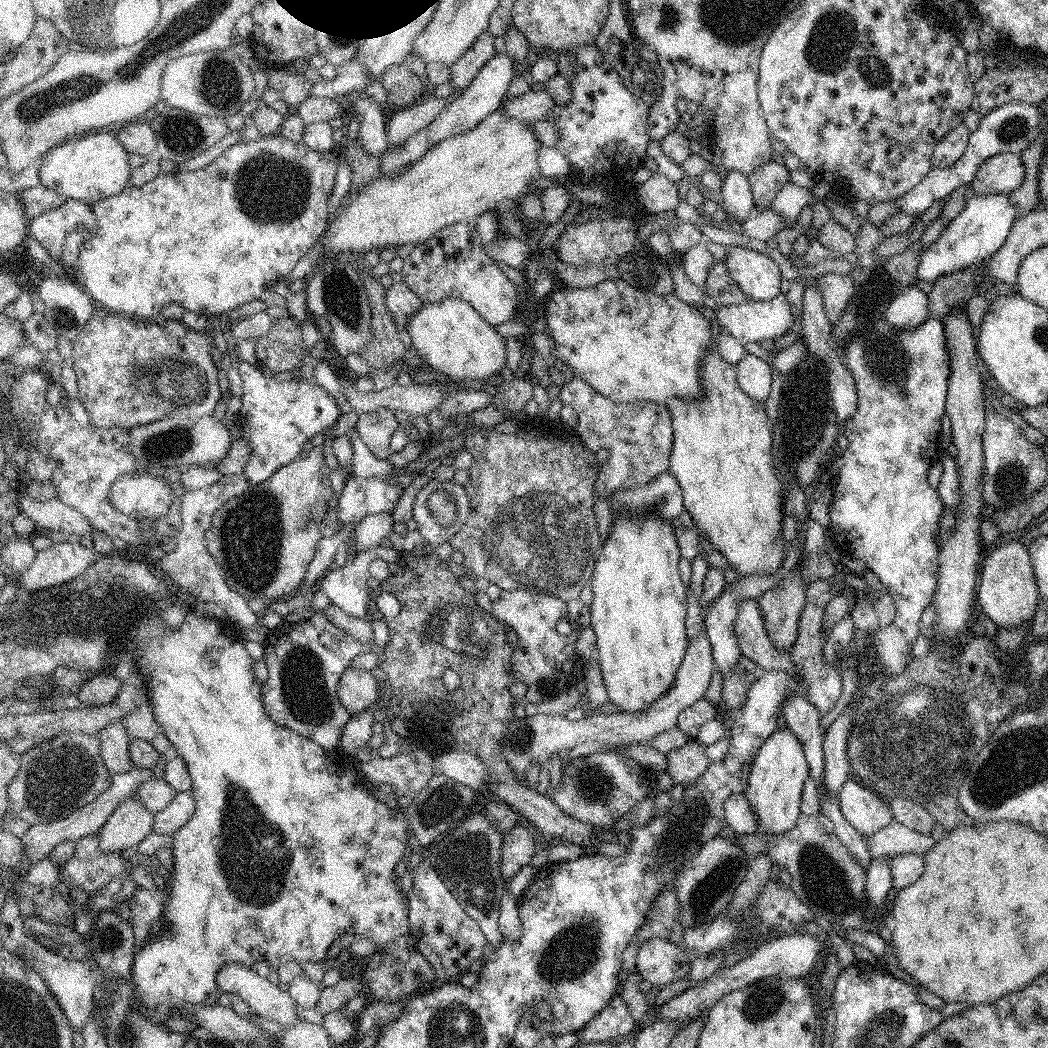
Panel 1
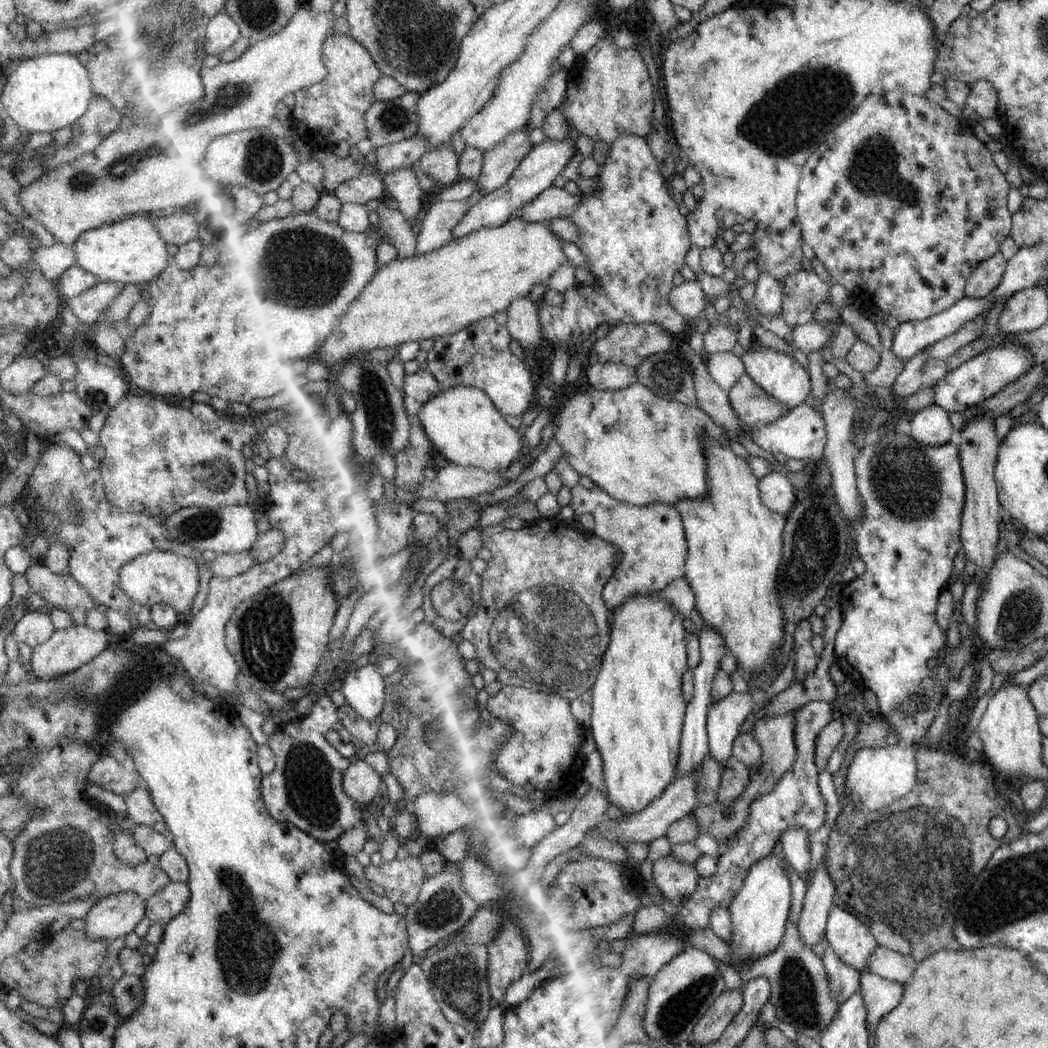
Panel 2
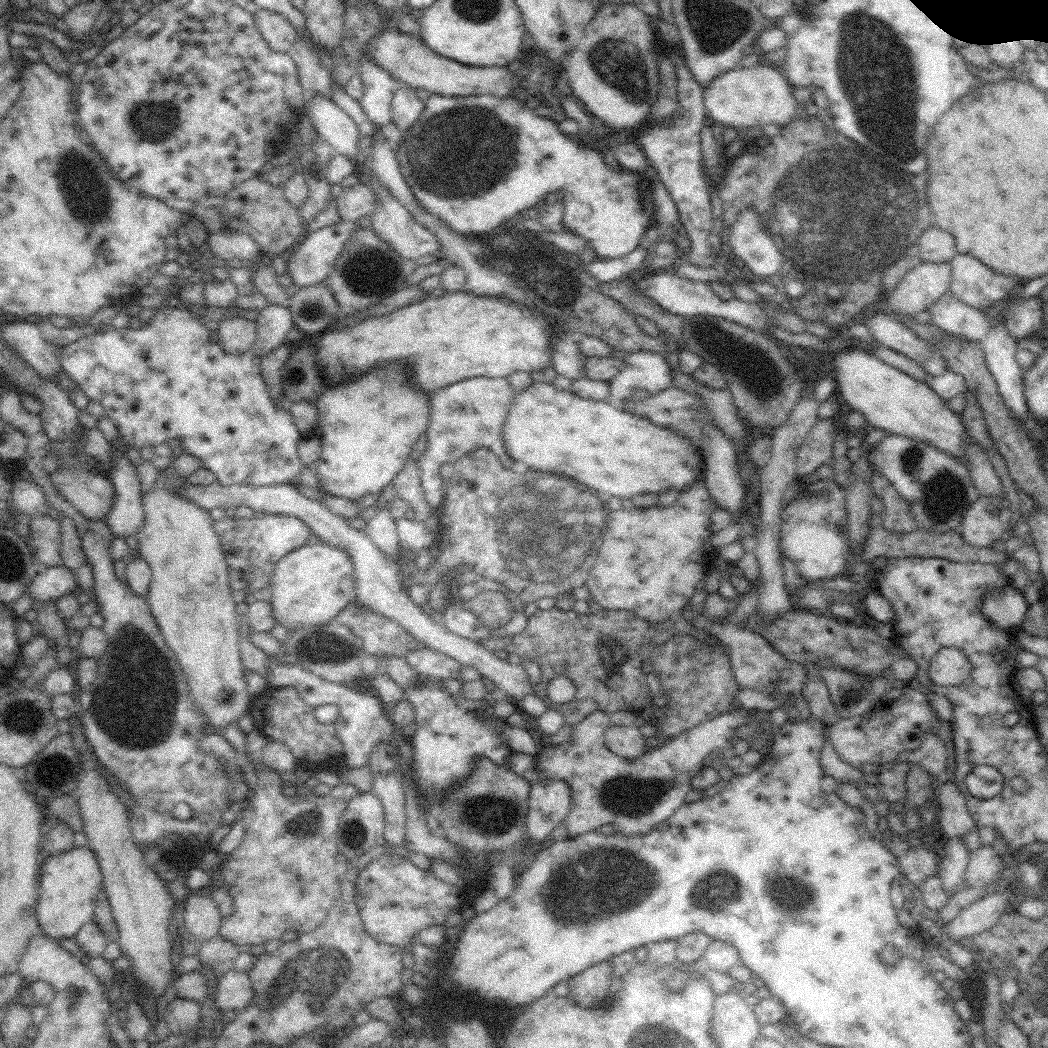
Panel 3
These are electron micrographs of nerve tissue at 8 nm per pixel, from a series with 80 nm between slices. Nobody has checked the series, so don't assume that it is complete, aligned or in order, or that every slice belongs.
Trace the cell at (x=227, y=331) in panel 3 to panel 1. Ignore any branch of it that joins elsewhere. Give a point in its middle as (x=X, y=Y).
(x=659, y=194)

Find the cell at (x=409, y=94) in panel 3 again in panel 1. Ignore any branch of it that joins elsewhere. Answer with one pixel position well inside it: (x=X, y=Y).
(x=908, y=309)

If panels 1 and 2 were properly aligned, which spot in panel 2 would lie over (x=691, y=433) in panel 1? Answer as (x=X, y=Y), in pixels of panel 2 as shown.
(x=705, y=543)

